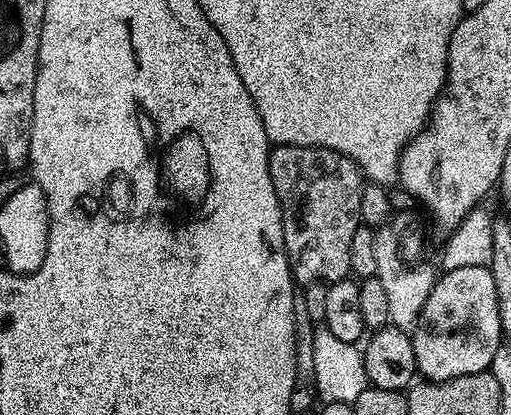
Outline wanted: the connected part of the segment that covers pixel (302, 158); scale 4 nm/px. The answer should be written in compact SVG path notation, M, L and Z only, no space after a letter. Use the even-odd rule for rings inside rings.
M277 144L268 153L268 165L270 166L270 182L274 182L274 194L278 194L278 202L282 210L282 234L284 235L284 249L288 255L288 265L292 271L293 281L297 285L322 282L332 284L336 280L349 279L352 267L350 266L350 242L354 239L354 230L361 227L360 199L366 180L350 157L338 154L329 148L311 148L310 146L290 146L289 144Z

